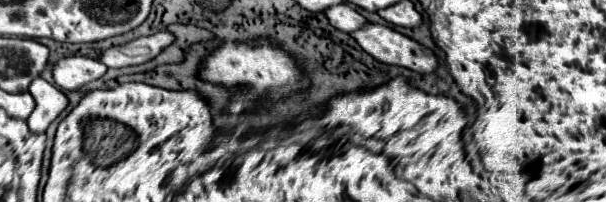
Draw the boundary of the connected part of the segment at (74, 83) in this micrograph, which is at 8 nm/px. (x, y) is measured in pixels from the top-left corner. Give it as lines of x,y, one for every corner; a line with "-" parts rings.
65,57
53,67
53,77
59,89
73,91
81,89
87,83
101,79
107,73
107,67
101,61
91,57

